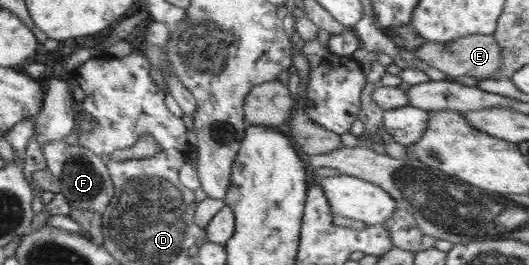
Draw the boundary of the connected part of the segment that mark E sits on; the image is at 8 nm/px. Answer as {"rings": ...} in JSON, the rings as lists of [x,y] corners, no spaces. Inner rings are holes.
{"rings":[[[474,34],[449,42],[424,40],[422,46],[412,50],[412,53],[416,55],[418,61],[422,61],[434,69],[439,69],[452,78],[468,76],[476,79],[489,79],[497,73],[502,64],[502,51],[493,34]]]}

